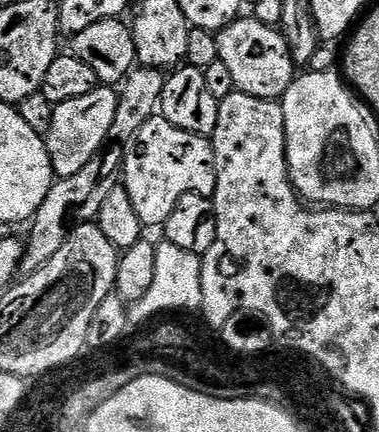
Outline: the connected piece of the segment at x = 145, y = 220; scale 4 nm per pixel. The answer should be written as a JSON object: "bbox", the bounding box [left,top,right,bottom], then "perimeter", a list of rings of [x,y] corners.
{"bbox":[121,115,215,227],"perimeter":[[[161,115],[151,117],[124,148],[121,183],[129,191],[137,219],[145,227],[161,227],[173,215],[181,195],[196,193],[214,198],[215,156],[211,142],[206,137],[181,131],[181,127],[173,127]]]}

